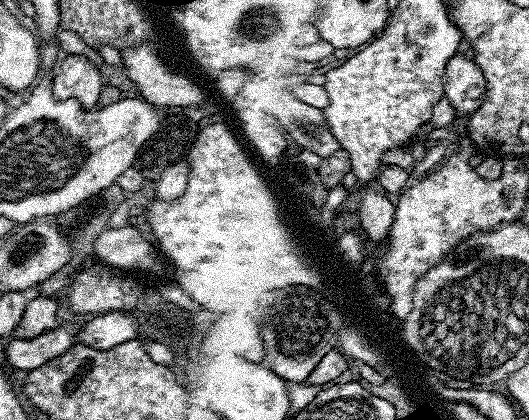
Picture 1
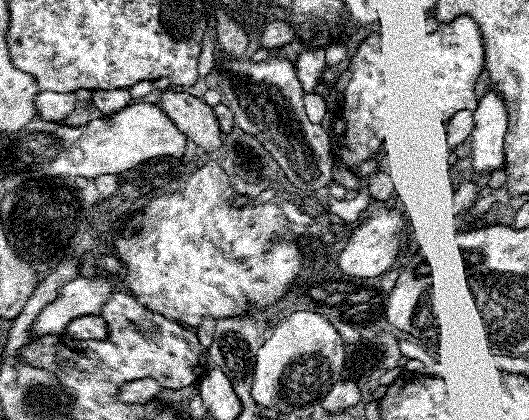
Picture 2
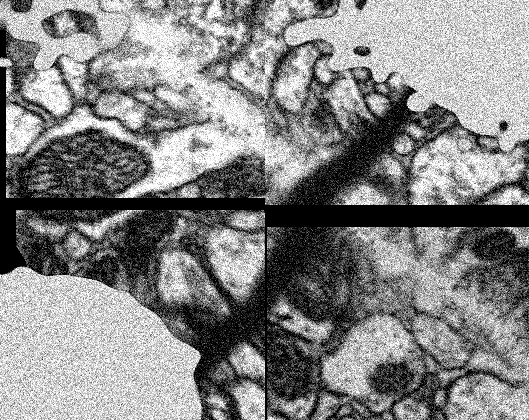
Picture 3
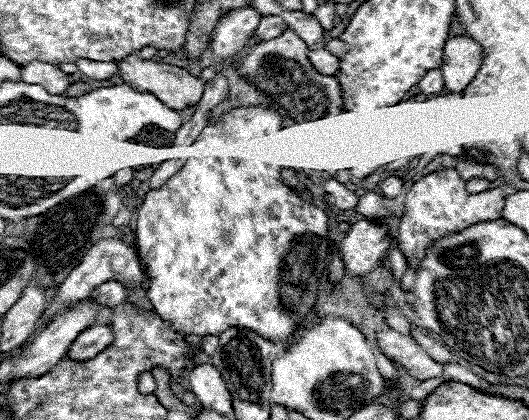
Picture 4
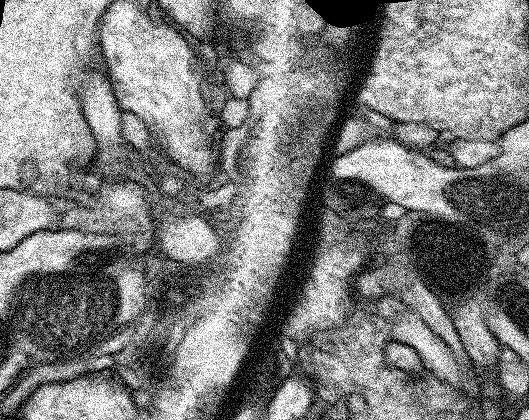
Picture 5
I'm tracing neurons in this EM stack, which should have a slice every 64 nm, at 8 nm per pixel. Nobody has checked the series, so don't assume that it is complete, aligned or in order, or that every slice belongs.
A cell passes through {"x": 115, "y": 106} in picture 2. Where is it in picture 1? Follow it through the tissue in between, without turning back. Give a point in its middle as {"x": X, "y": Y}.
{"x": 109, "y": 54}

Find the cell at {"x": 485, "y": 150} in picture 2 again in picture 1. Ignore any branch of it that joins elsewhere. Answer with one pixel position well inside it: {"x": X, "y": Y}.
{"x": 463, "y": 75}

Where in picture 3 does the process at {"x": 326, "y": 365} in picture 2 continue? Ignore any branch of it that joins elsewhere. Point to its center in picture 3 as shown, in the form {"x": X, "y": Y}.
{"x": 381, "y": 362}

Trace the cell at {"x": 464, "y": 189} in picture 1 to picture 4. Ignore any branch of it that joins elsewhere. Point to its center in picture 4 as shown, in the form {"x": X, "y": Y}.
{"x": 437, "y": 205}

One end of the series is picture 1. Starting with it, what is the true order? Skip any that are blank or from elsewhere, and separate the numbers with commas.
1, 3, 4, 5, 2

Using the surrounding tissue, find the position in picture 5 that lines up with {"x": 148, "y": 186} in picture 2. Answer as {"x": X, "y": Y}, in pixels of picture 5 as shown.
{"x": 349, "y": 205}

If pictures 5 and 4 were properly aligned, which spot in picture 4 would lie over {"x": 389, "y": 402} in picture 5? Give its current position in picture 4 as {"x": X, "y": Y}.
{"x": 110, "y": 388}

